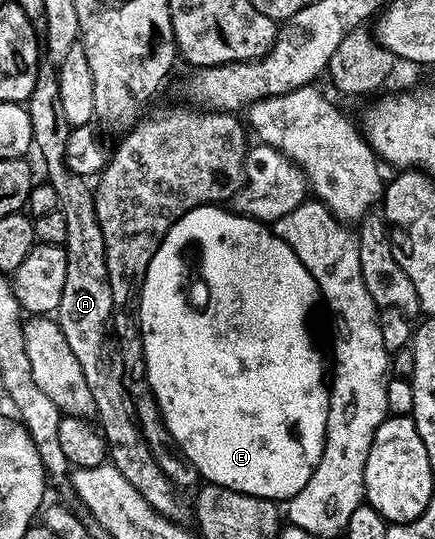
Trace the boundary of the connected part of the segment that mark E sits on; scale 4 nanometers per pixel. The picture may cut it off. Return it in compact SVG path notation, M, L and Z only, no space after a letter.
M205 204L196 212L189 212L184 220L172 228L168 236L163 238L161 251L155 254L151 266L145 275L145 285L141 287L139 308L141 304L141 352L145 356L145 375L149 389L157 399L159 410L165 419L167 430L171 430L173 441L181 449L182 456L195 466L198 477L202 481L218 484L243 494L258 496L274 502L288 502L293 495L307 482L311 482L313 469L321 461L323 447L323 429L327 426L329 415L330 385L321 385L321 373L326 373L327 360L321 357L316 348L317 340L308 328L309 316L305 313L305 295L314 291L312 276L308 275L303 262L297 260L297 255L289 251L286 244L281 243L281 237L267 234L264 227L250 216L240 217L228 207L215 204Z

